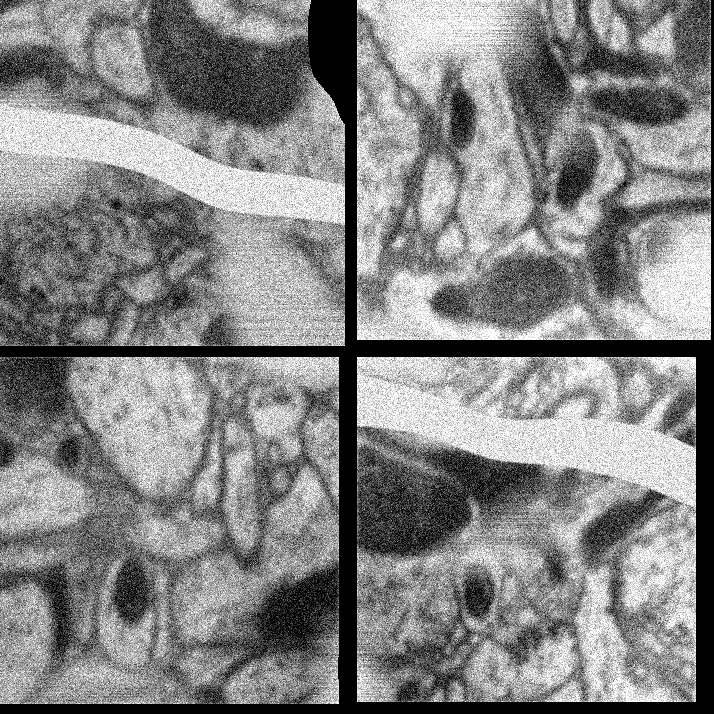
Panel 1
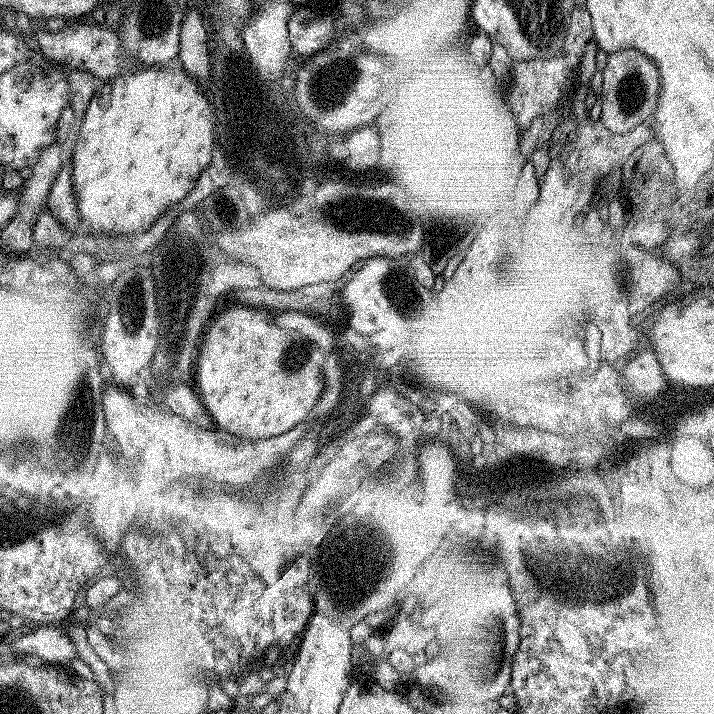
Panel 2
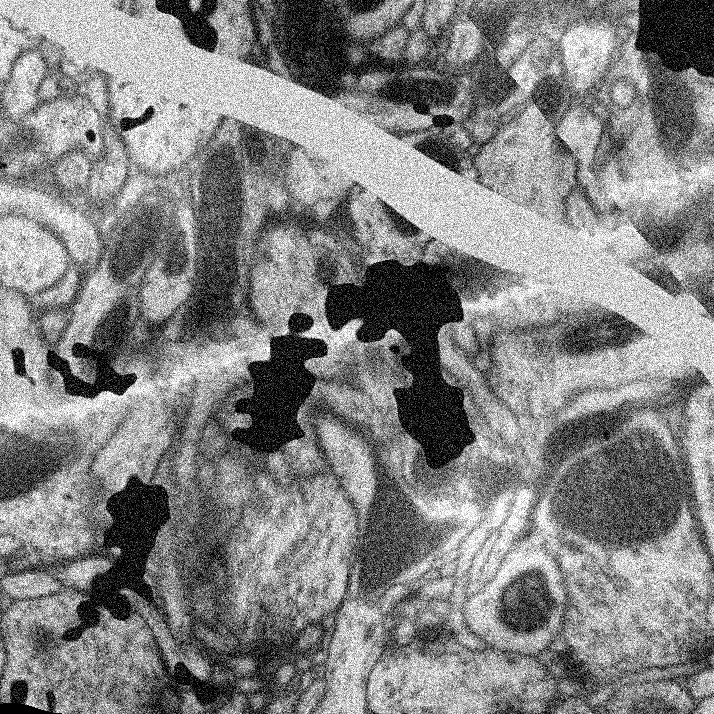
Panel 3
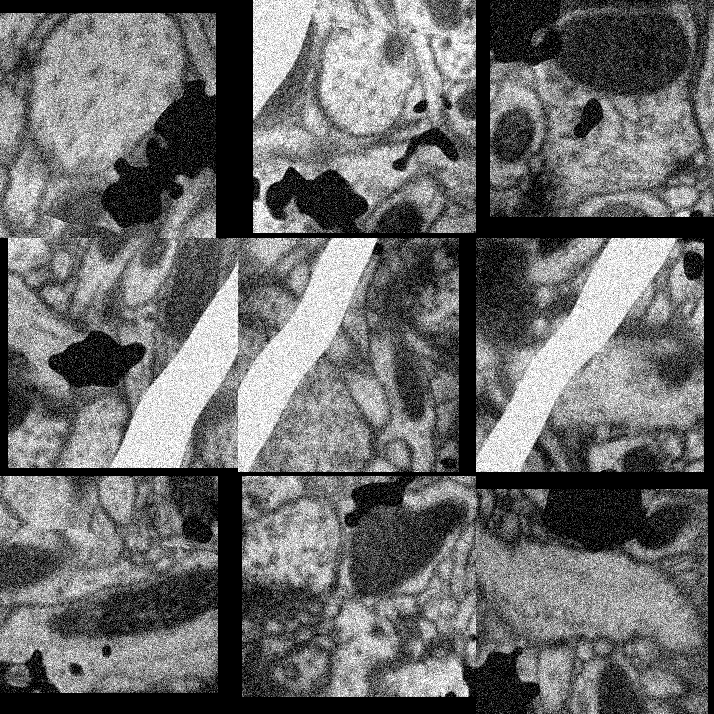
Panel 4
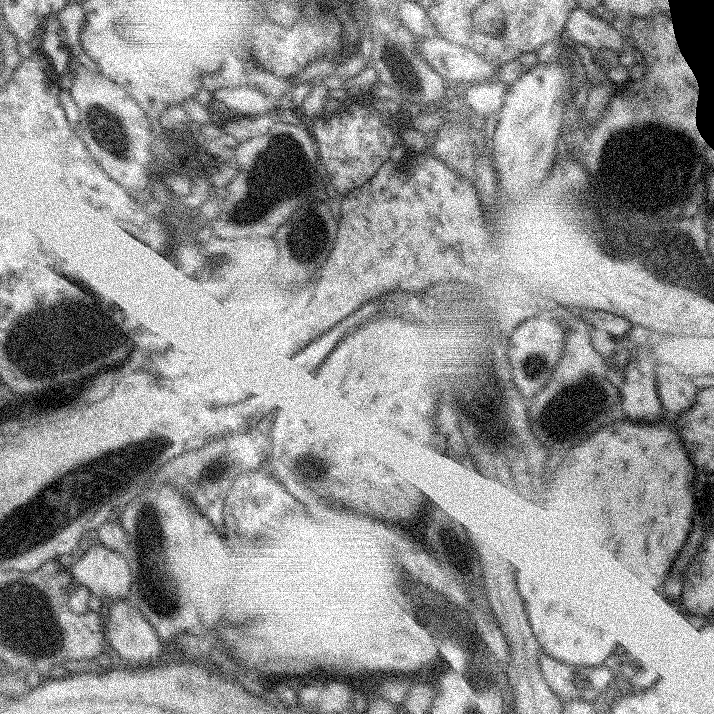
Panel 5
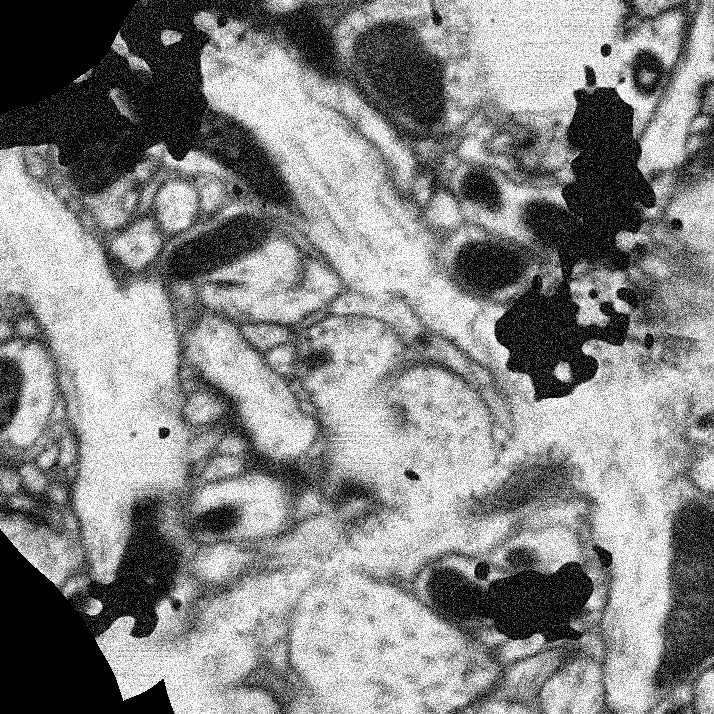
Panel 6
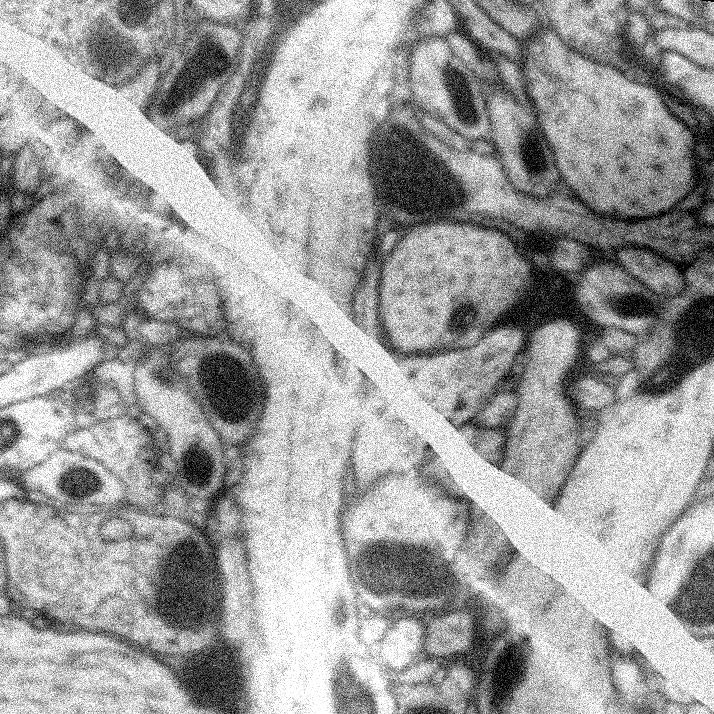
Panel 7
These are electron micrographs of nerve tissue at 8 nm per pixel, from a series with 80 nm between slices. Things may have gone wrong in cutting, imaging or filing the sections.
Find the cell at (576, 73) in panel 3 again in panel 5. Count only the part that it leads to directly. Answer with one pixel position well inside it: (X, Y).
(135, 642)

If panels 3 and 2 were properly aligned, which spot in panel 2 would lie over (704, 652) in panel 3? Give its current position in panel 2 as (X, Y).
(629, 710)

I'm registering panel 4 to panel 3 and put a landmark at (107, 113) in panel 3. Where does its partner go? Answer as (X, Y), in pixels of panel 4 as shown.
(40, 106)

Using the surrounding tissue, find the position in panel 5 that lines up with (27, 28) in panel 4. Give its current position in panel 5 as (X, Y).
(705, 532)

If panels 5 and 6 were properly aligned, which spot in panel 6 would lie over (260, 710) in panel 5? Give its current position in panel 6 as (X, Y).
(153, 379)

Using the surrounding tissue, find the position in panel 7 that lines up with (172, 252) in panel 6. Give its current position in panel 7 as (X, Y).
(445, 604)

